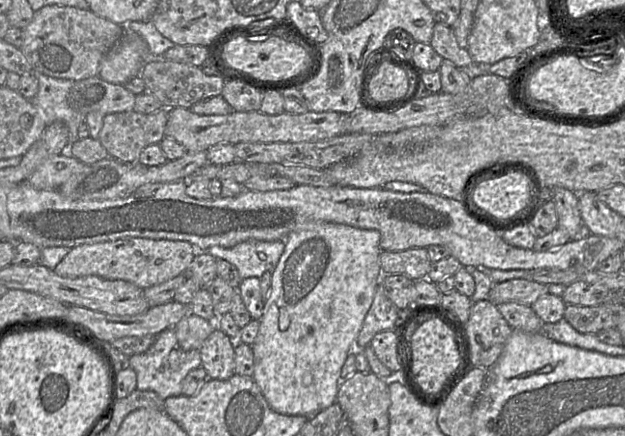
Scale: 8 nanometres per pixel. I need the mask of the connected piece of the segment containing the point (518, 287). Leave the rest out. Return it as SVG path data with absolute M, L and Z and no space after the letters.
M511 279L494 283L489 300L498 305L507 302L532 305L539 297L548 293L548 285L531 279Z

